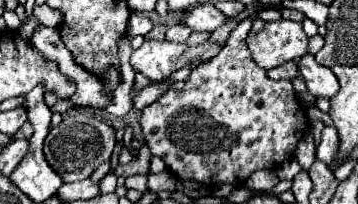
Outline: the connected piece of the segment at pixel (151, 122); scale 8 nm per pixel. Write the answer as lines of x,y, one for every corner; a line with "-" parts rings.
251,17
241,21
229,35
221,53
191,71
183,91
169,89
161,99
141,111
141,133
145,145
151,149
151,155
161,157
167,169
183,181
197,181
205,187
215,187
217,183
241,187
253,171
277,169
283,161
293,159
297,141
309,131
307,111
303,103
299,103
291,81
271,81
267,71
259,69
251,59
245,45
251,23

